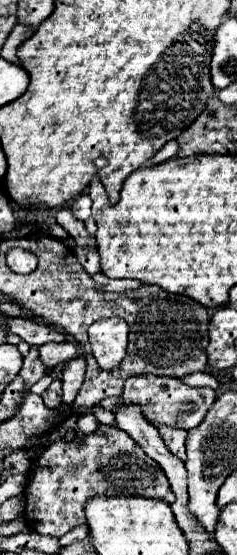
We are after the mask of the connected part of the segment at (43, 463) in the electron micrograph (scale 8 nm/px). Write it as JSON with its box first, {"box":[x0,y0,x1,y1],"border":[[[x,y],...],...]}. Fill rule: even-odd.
{"box":[24,424,174,538],"border":[[[98,424],[96,432],[52,442],[30,466],[26,484],[24,518],[38,534],[62,538],[72,528],[86,524],[84,504],[94,496],[142,496],[172,504],[174,494],[160,466],[124,432]]]}

